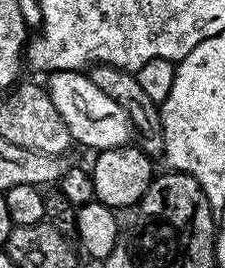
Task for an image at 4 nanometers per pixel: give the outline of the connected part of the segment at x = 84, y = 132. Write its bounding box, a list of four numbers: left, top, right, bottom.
[48,71,136,153]

